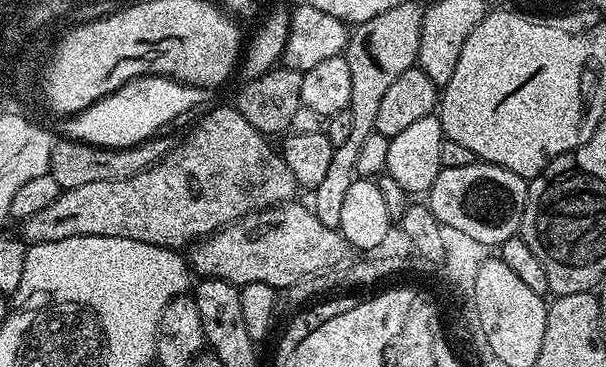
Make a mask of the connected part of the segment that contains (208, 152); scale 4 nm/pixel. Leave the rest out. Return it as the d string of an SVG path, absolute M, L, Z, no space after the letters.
M237 107L214 108L194 129L190 132L190 137L183 144L175 143L166 157L152 168L145 168L140 174L132 178L124 178L116 182L87 182L84 186L67 188L59 191L56 202L49 206L44 206L37 214L32 214L28 220L21 221L20 235L27 245L47 244L48 242L60 242L64 238L76 238L77 236L107 236L108 238L132 238L132 242L148 242L152 246L161 248L173 248L175 250L185 249L187 246L199 241L204 236L210 236L213 232L219 232L227 224L235 223L244 216L249 216L252 212L257 212L263 208L273 208L275 204L285 204L295 199L294 191L299 191L299 184L294 180L292 170L283 162L281 155L269 144L267 137L261 132L257 132L248 122L248 118L241 116Z

